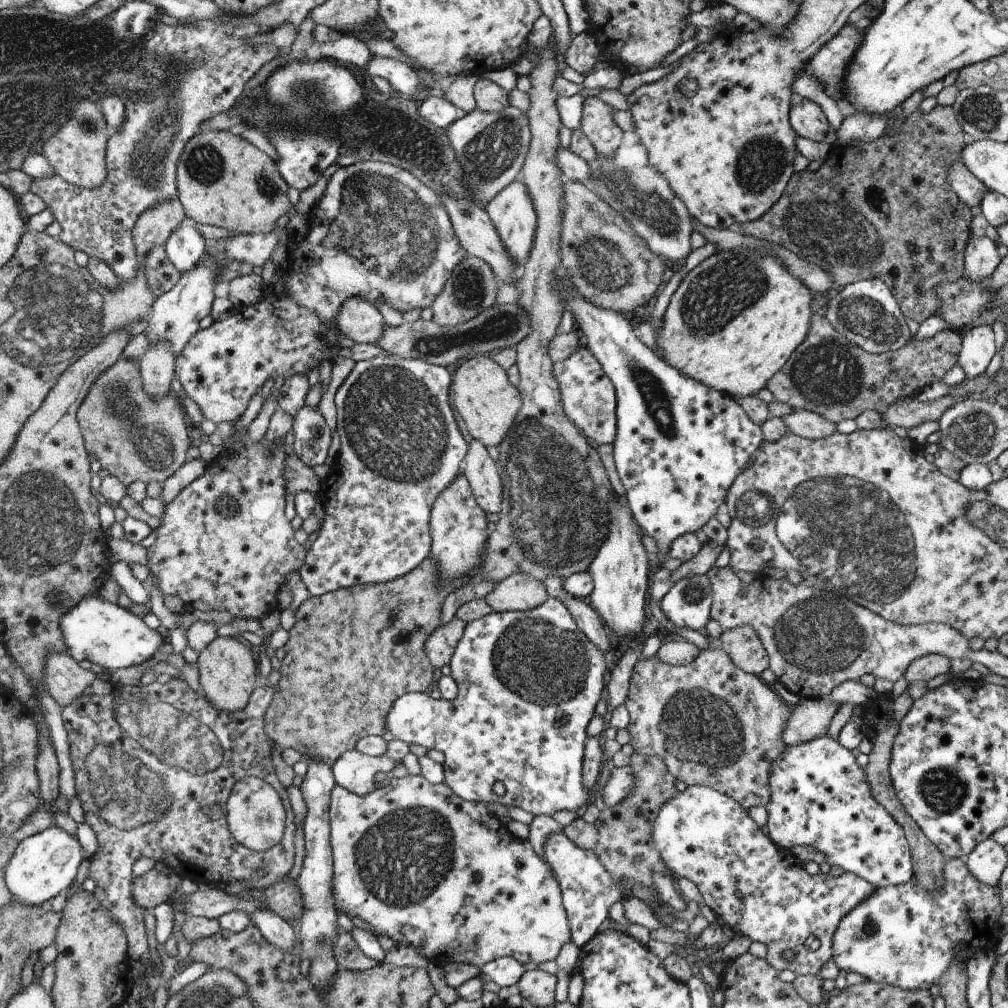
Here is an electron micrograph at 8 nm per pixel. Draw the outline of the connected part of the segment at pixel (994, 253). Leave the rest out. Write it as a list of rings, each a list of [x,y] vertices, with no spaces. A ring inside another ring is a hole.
[[[987,235],[982,238],[970,237],[963,259],[963,277],[972,282],[983,283],[992,278],[1001,261],[998,246]]]

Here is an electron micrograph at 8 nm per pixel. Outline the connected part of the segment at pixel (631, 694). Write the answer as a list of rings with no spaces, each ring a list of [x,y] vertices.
[[[708,637],[707,639],[710,642],[710,648],[706,648],[706,650],[702,649],[702,652],[696,656],[696,660],[690,664],[664,665],[659,662],[658,656],[655,655],[650,656],[648,660],[639,660],[634,666],[632,676],[629,680],[629,691],[625,698],[625,706],[630,715],[629,725],[627,726],[631,735],[629,744],[638,754],[662,758],[664,764],[666,764],[666,768],[668,768],[668,772],[672,774],[675,780],[684,782],[688,787],[708,786],[708,788],[713,788],[720,792],[720,794],[726,794],[726,796],[734,798],[747,811],[752,807],[765,807],[770,802],[770,786],[768,786],[770,766],[784,752],[784,748],[788,748],[782,742],[782,732],[786,728],[786,722],[790,718],[792,708],[779,697],[779,694],[772,689],[771,685],[768,685],[760,677],[738,668],[718,641],[715,641],[712,637]]]

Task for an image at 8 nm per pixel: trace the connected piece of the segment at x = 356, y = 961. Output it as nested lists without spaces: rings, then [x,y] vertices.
[[[338,926],[338,936],[336,937],[333,953],[335,954],[339,969],[362,971],[374,968],[380,964],[372,960],[372,958],[368,958],[356,946],[356,942],[354,942],[354,938],[352,938],[350,932],[342,930],[340,926]]]

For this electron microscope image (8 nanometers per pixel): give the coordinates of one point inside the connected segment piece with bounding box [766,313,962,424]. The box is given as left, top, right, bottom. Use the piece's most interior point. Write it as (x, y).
(827, 374)

